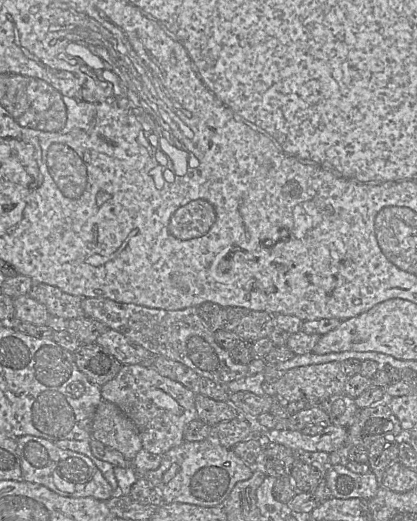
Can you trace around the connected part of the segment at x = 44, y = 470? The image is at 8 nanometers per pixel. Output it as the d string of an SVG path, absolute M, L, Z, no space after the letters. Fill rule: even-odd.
M24 435L17 439L22 480L43 485L51 491L74 498L93 497L106 502L112 496L112 486L87 456L56 446L53 442Z

